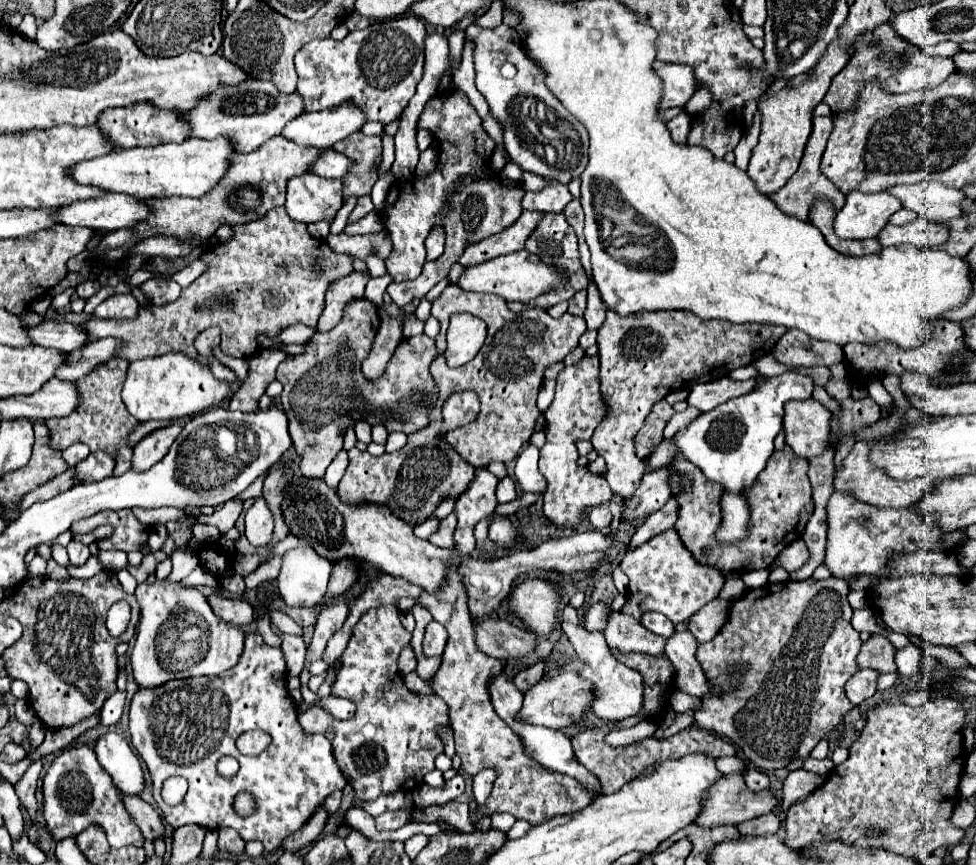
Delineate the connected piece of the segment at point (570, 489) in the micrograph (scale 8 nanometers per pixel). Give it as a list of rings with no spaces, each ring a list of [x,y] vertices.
[[[598,356],[582,358],[578,364],[568,366],[560,372],[556,380],[556,396],[548,410],[546,418],[546,444],[540,450],[540,472],[548,482],[544,494],[544,516],[556,528],[574,528],[582,522],[584,510],[590,506],[602,506],[612,500],[612,490],[606,478],[592,474],[588,468],[578,466],[578,440],[590,440],[596,426],[608,412],[608,404],[602,398],[598,384]]]

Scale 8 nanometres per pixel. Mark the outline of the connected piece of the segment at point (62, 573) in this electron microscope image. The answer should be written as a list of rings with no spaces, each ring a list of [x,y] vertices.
[[[50,558],[50,560],[48,560],[46,576],[48,576],[48,578],[52,578],[52,580],[64,580],[64,578],[68,578],[70,574],[68,574],[68,572],[66,572],[66,568],[62,568],[54,558]]]

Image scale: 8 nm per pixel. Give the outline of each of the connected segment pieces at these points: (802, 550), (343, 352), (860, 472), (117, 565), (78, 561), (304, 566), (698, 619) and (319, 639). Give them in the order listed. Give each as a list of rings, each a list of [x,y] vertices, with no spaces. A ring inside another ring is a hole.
[[[796,540],[792,546],[786,546],[780,552],[780,558],[776,558],[776,564],[784,566],[788,572],[800,570],[808,562],[808,546],[804,540]]]
[[[364,298],[354,300],[344,308],[344,318],[330,332],[316,332],[304,354],[286,358],[276,370],[276,380],[284,384],[280,400],[288,416],[292,444],[300,456],[300,472],[304,478],[324,478],[326,468],[342,450],[346,426],[362,414],[370,414],[372,426],[386,422],[388,432],[412,434],[428,426],[428,410],[438,394],[428,372],[428,366],[438,356],[436,342],[426,334],[403,339],[384,376],[368,382],[362,378],[360,362],[368,356],[370,346],[366,344],[370,344],[370,336],[376,330],[378,308]],[[348,312],[356,312],[356,326],[348,326]]]
[[[858,440],[852,448],[852,452],[844,458],[844,468],[834,476],[834,490],[840,492],[852,492],[858,500],[868,502],[878,508],[906,508],[920,502],[920,498],[938,482],[930,482],[928,478],[914,478],[914,480],[896,480],[888,476],[884,470],[878,470],[870,462],[870,440]]]
[[[106,550],[99,551],[100,555],[97,556],[104,569],[109,571],[120,571],[127,569],[128,558],[127,553],[119,550]]]
[[[70,542],[68,544],[68,556],[70,556],[72,566],[82,566],[90,558],[90,552],[88,552],[88,546],[78,544],[78,542]]]
[[[298,546],[284,554],[278,574],[278,590],[286,606],[318,606],[328,592],[332,562],[318,556],[310,546]]]
[[[716,598],[692,616],[688,630],[698,638],[698,642],[708,642],[718,634],[720,626],[724,624],[724,606],[728,606],[728,602]]]
[[[334,602],[334,604],[328,604],[320,612],[318,622],[314,626],[314,638],[306,646],[306,660],[308,662],[320,660],[324,656],[324,648],[326,648],[328,640],[344,624],[344,618],[348,614],[348,606],[350,606],[348,602]]]

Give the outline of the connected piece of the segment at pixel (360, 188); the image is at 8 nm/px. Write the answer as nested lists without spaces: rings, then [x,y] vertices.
[[[356,132],[344,138],[344,142],[336,142],[336,146],[332,148],[356,162],[356,166],[342,178],[344,198],[348,198],[350,194],[368,194],[378,180],[377,168],[382,159],[382,136],[366,136],[364,132]]]

